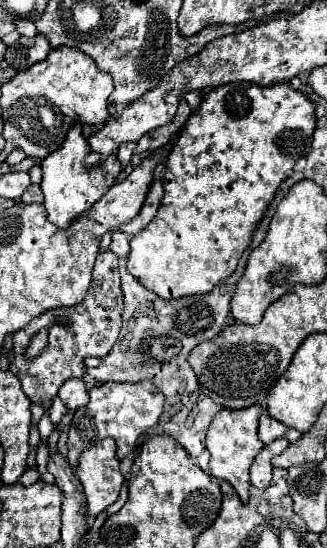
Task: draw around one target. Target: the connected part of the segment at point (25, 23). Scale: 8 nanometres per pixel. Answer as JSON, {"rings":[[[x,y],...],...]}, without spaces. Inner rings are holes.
{"rings":[[[18,18],[16,20],[16,30],[22,34],[22,36],[36,36],[38,30],[34,26],[34,22],[30,18]]]}

